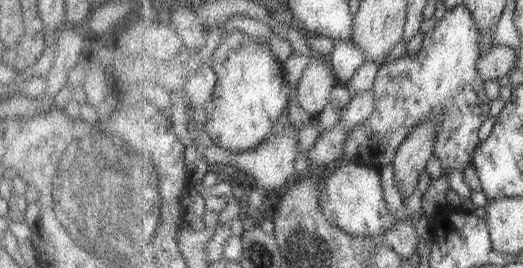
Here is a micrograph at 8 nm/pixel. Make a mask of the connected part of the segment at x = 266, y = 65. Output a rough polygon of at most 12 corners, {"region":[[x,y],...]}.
{"region":[[265,43],[217,47],[206,131],[233,156],[257,148],[291,83]]}

